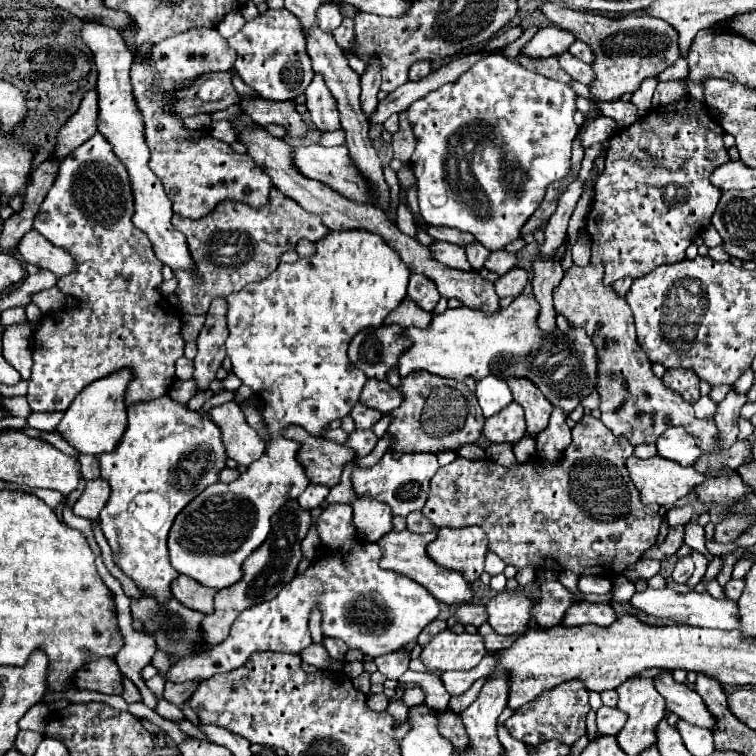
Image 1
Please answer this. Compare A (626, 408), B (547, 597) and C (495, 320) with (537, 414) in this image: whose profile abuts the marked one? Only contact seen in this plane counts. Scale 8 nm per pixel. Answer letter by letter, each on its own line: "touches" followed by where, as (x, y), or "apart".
A: apart
B: apart
C: touches (535, 384)

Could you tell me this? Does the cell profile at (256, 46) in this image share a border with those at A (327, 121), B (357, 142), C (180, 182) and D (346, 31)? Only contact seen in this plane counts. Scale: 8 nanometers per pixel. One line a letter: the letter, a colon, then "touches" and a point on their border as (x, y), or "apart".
A: touches (308, 84)
B: touches (306, 52)
C: touches (234, 51)
D: apart

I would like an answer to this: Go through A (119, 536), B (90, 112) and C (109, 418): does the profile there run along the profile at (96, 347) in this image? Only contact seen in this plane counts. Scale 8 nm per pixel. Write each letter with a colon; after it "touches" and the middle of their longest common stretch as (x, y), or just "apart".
A: touches (147, 400)
B: touches (79, 146)
C: touches (106, 376)

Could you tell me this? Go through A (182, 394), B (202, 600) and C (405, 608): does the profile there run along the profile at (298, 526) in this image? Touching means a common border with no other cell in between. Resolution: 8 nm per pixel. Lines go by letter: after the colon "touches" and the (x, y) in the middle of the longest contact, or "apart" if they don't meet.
A: apart
B: touches (212, 604)
C: touches (248, 608)

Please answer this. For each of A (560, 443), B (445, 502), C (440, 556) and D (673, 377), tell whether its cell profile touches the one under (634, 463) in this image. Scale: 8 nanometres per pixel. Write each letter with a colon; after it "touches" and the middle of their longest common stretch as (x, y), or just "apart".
A: apart
B: touches (635, 484)
C: apart
D: apart

